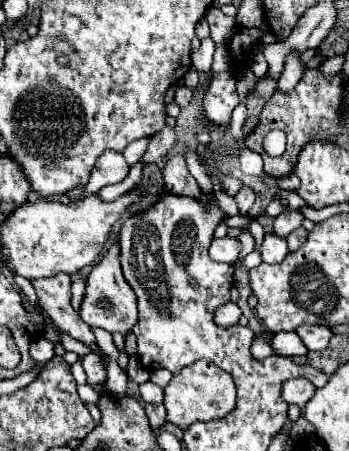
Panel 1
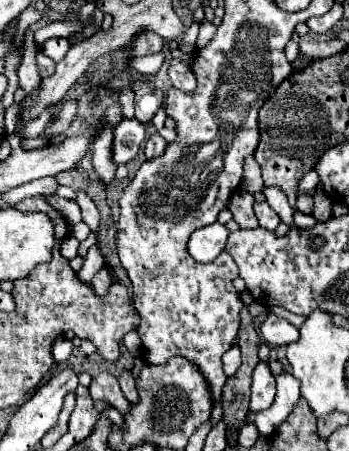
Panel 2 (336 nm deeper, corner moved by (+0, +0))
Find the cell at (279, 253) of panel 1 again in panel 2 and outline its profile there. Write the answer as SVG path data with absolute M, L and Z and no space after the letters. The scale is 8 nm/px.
M255 203L255 215L259 219L259 225L265 227L267 231L275 231L277 225L281 223L281 219L277 217L277 213L267 205L267 203Z

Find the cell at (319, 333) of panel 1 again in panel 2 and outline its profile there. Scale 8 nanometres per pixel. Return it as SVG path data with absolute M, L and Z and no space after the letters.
M271 313L271 315L267 315L267 319L261 325L261 335L269 345L279 347L279 345L289 345L289 343L297 341L299 329L295 329L289 321Z

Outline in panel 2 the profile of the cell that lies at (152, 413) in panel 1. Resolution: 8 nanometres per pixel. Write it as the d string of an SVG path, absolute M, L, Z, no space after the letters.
M123 371L123 373L121 373L119 385L121 385L121 391L123 391L123 395L127 397L127 401L131 401L133 405L137 405L137 403L139 403L139 395L137 395L135 381L133 381L133 377L131 377L129 371Z

